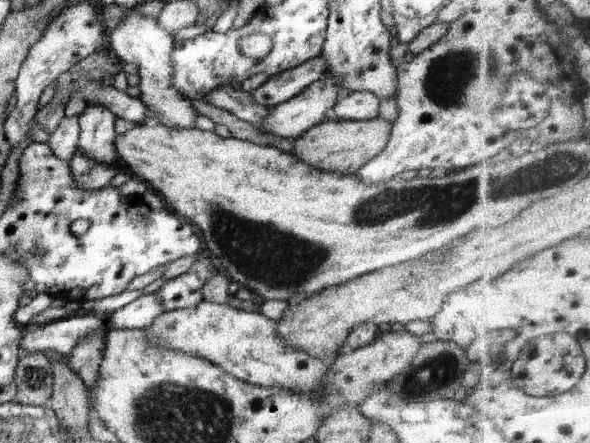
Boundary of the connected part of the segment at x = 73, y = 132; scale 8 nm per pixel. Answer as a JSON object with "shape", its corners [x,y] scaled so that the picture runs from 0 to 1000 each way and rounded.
{"shape":[[[110,262],[102,273],[102,282],[85,305],[85,316],[80,321],[80,327],[85,330],[85,341],[98,359],[119,366],[119,359],[132,341],[134,298],[132,269]]]}

